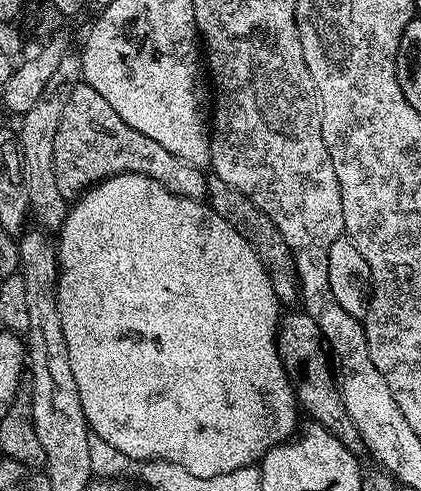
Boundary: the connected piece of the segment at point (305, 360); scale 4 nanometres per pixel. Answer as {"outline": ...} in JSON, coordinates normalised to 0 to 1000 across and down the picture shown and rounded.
{"outline":[[[717,631],[677,633],[667,642],[665,664],[656,670],[656,703],[684,776],[703,796],[705,825],[720,837],[724,831],[748,862],[791,880],[829,916],[853,923],[860,912],[855,886],[831,843],[822,843],[822,827],[812,827],[808,798],[798,792],[798,768],[789,756],[784,719],[765,688],[765,672],[755,672],[755,656],[746,656],[746,648],[736,648],[736,640]]]}

